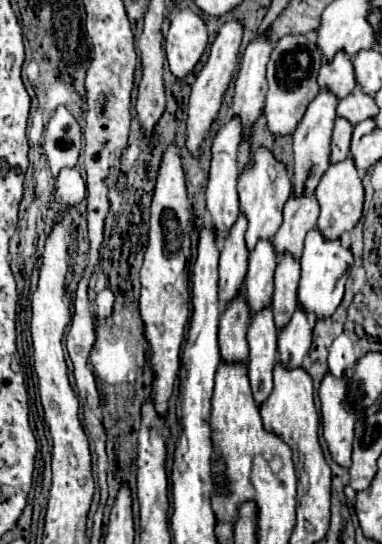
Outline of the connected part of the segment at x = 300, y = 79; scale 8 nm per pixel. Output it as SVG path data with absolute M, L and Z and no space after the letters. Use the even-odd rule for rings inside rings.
M285 35L273 47L271 59L267 63L269 91L265 99L265 117L271 133L287 135L293 133L301 121L307 105L317 97L317 71L321 67L321 51L305 35Z

